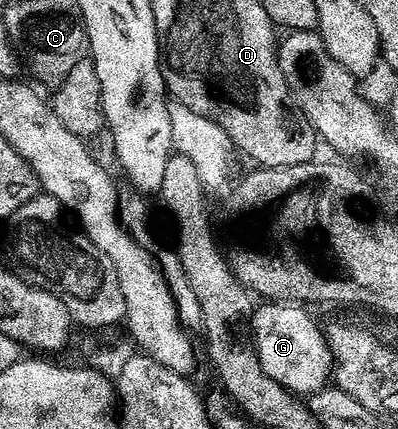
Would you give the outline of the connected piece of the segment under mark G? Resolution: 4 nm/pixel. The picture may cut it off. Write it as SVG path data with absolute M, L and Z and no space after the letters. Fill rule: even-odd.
M262 301L254 308L252 324L254 323L254 340L252 346L258 355L260 365L268 377L280 381L282 385L293 391L299 397L309 397L319 389L327 386L332 379L332 368L335 366L334 353L330 350L330 342L326 339L325 330L309 315L302 305L283 305L278 301Z

